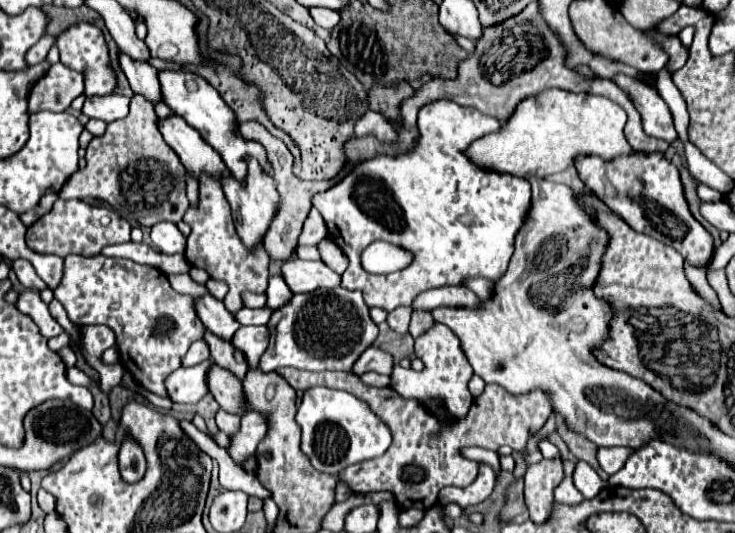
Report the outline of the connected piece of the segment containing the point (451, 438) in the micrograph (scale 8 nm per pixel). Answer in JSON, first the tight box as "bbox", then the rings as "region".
{"bbox":[275,367,551,509],"region":[[[293,367],[275,369],[293,389],[309,389],[315,385],[331,387],[347,391],[361,401],[367,401],[371,405],[371,411],[381,417],[381,421],[391,429],[393,443],[381,457],[351,465],[339,473],[339,481],[345,483],[353,493],[375,493],[375,491],[391,491],[397,505],[401,509],[417,507],[417,509],[429,509],[437,503],[437,495],[443,487],[455,485],[455,487],[467,487],[477,477],[477,463],[461,457],[461,447],[485,447],[495,449],[501,445],[509,445],[515,451],[525,451],[527,439],[533,435],[533,431],[539,431],[547,417],[551,415],[551,397],[543,393],[541,389],[535,389],[525,395],[513,395],[505,393],[501,385],[487,385],[483,395],[477,397],[467,413],[465,419],[459,419],[453,425],[441,425],[433,415],[425,411],[425,407],[415,399],[403,399],[397,393],[389,397],[389,387],[377,389],[365,385],[355,373],[349,371],[321,371],[321,373],[309,373]]]}

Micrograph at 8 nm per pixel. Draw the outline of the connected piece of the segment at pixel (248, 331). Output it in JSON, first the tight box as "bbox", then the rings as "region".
{"bbox":[231,327,269,369],"region":[[[239,327],[235,333],[235,339],[231,339],[233,345],[245,353],[249,369],[259,367],[259,359],[267,349],[269,343],[269,331],[267,327]]]}

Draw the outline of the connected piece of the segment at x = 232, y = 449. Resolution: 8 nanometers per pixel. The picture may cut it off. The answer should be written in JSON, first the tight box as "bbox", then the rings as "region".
{"bbox":[227,411,267,467],"region":[[[253,411],[245,413],[241,419],[241,429],[231,437],[227,453],[239,467],[243,467],[243,463],[255,455],[255,449],[259,441],[265,437],[265,433],[267,433],[265,417]]]}

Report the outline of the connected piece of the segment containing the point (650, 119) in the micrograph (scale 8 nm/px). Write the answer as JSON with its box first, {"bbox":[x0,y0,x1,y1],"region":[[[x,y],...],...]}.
{"bbox":[611,73,677,143],"region":[[[617,73],[611,81],[619,89],[623,89],[631,99],[631,103],[637,107],[637,111],[643,117],[643,129],[647,135],[665,139],[669,143],[677,137],[671,111],[655,89],[645,85],[645,81],[635,81],[635,77],[629,77],[623,73]]]}

